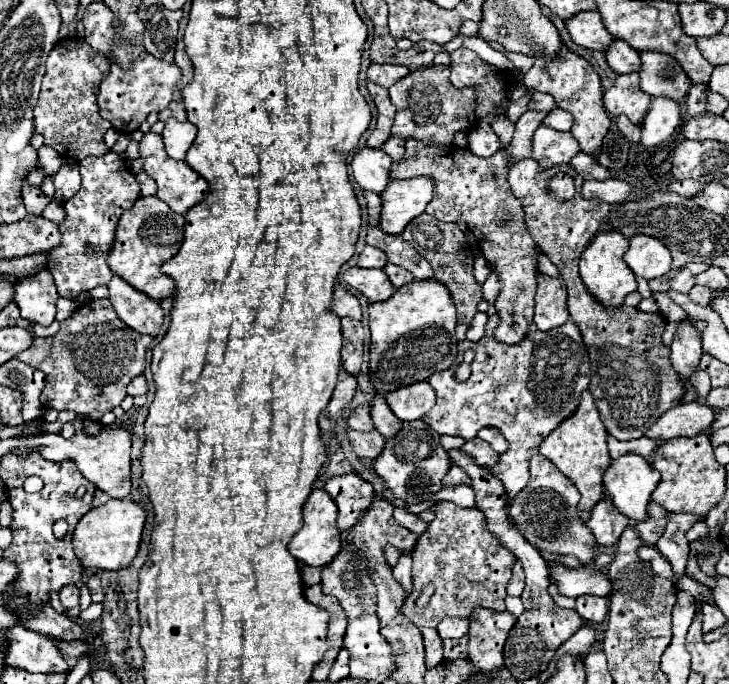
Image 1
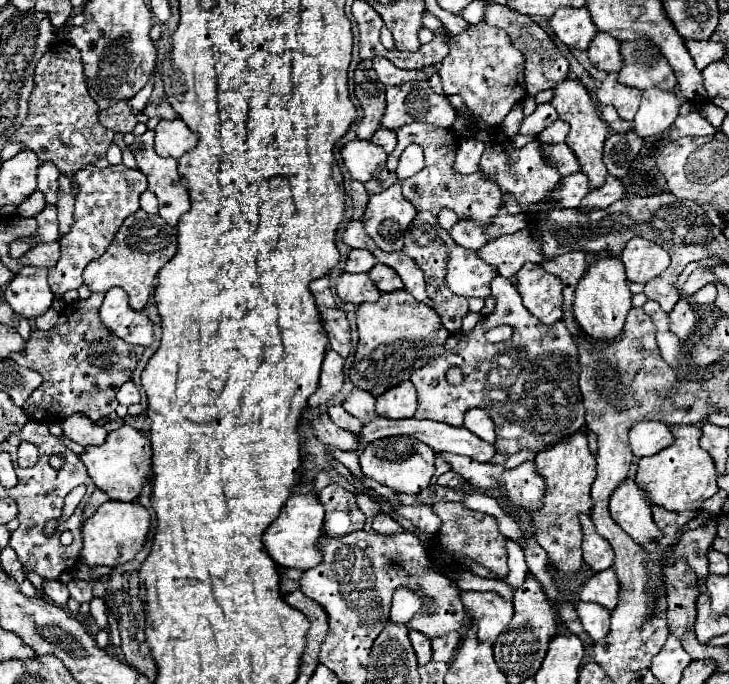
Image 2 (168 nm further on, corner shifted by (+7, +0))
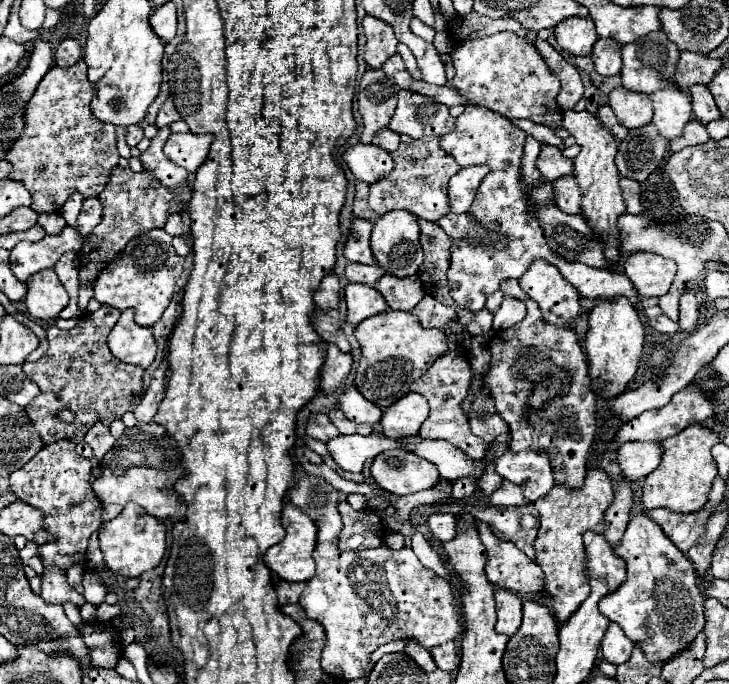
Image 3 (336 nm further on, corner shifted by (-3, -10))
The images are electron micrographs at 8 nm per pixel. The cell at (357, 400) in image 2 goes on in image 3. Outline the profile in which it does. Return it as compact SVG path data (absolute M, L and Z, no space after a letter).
M350 386L346 392L340 394L340 410L346 414L348 420L356 422L356 424L378 424L382 410L368 402L354 386Z

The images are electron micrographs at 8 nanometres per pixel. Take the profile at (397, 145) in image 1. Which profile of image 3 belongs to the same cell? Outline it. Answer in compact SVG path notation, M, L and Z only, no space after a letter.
M382 128L382 130L374 136L374 142L372 142L372 144L380 146L380 148L384 148L384 150L388 150L388 152L394 152L394 150L398 148L398 144L400 144L400 134L392 132L390 128Z

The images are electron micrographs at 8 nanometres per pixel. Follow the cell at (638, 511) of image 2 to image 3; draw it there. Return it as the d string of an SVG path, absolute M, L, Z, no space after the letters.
M636 514L630 520L622 542L616 546L616 556L620 556L626 562L628 580L616 592L602 598L600 612L608 616L612 622L620 624L624 634L634 644L638 644L640 650L646 654L648 662L664 664L672 660L672 656L678 656L680 652L684 652L692 644L696 634L702 632L706 626L704 596L696 584L696 570L692 562L668 540L664 530L656 522L652 522L646 514Z

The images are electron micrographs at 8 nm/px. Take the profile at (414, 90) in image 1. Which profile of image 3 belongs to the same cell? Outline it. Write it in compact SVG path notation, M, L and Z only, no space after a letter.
M400 90L398 108L390 118L388 128L410 138L422 138L428 134L442 136L454 128L454 118L450 116L448 106L436 104L422 94Z

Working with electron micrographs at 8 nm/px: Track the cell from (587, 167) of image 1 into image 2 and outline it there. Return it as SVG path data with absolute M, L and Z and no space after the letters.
M546 144L546 156L550 162L558 168L562 176L570 176L574 172L580 172L580 164L574 156L574 152L566 144Z

